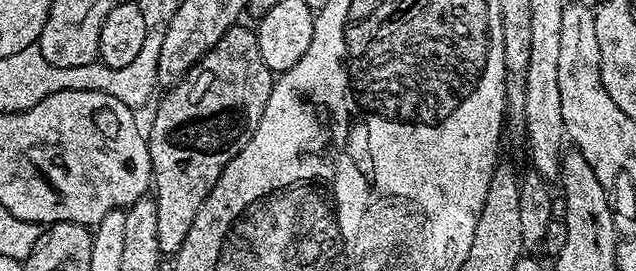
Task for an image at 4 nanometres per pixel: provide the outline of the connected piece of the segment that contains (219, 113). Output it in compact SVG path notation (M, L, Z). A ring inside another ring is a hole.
M242 27L227 30L224 38L220 38L220 42L216 42L216 46L202 56L186 77L167 91L170 93L159 102L154 112L150 132L148 128L150 157L154 167L152 192L158 205L156 238L164 254L176 254L184 246L184 238L212 186L216 186L222 169L232 162L232 158L236 158L236 154L240 154L240 150L244 150L244 146L248 146L252 134L256 134L256 126L260 126L264 106L268 106L270 92L274 89L276 76L264 58L260 58L257 31L253 27Z

